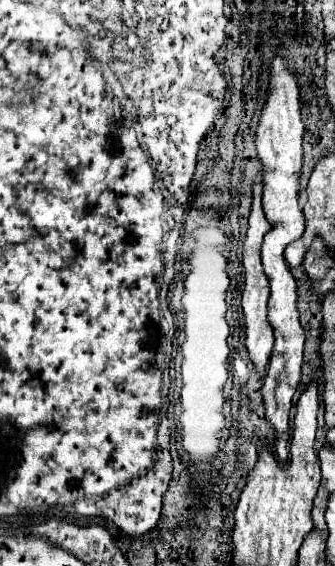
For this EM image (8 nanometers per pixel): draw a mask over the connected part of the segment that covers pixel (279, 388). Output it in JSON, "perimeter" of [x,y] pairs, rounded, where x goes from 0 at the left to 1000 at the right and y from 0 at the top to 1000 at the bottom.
{"perimeter":[[[818,101],[812,108],[812,143],[806,143],[806,168],[800,182],[782,196],[770,235],[764,235],[764,270],[782,284],[788,306],[788,345],[782,362],[800,390],[812,394],[812,408],[794,412],[788,433],[782,433],[782,468],[794,479],[794,489],[806,496],[806,532],[800,532],[800,564],[818,578],[818,620],[800,641],[794,673],[782,684],[782,701],[794,712],[794,740],[812,747],[812,758],[824,761],[830,776],[818,779],[818,790],[830,797],[830,811],[854,811],[860,804],[860,730],[872,719],[872,701],[884,694],[884,684],[896,677],[896,648],[907,631],[907,581],[890,567],[890,546],[884,546],[884,496],[848,465],[848,440],[860,429],[884,426],[907,412],[907,380],[890,362],[890,313],[901,299],[901,235],[907,217],[896,210],[896,161],[884,150],[884,140],[854,122],[848,101]]]}

